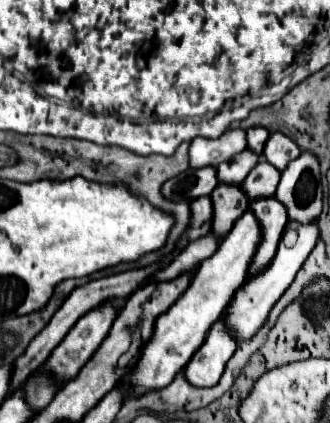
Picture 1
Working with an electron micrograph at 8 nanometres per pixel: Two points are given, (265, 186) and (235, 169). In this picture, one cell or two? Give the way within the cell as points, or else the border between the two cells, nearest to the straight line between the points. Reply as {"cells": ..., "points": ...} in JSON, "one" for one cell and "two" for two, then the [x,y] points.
{"cells":"two","points":[[240,184],[246,179],[246,176],[249,176],[249,173],[252,171],[252,168],[255,168],[256,164],[258,164],[258,162],[262,158]]}

